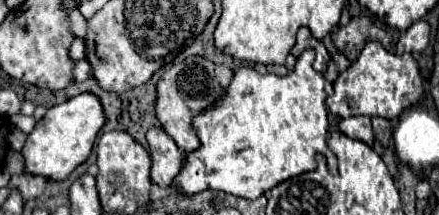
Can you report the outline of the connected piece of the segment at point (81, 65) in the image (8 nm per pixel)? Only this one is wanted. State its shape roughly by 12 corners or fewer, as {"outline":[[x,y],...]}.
{"outline":[[79,60],[73,76],[77,82],[91,76],[91,64]]}

